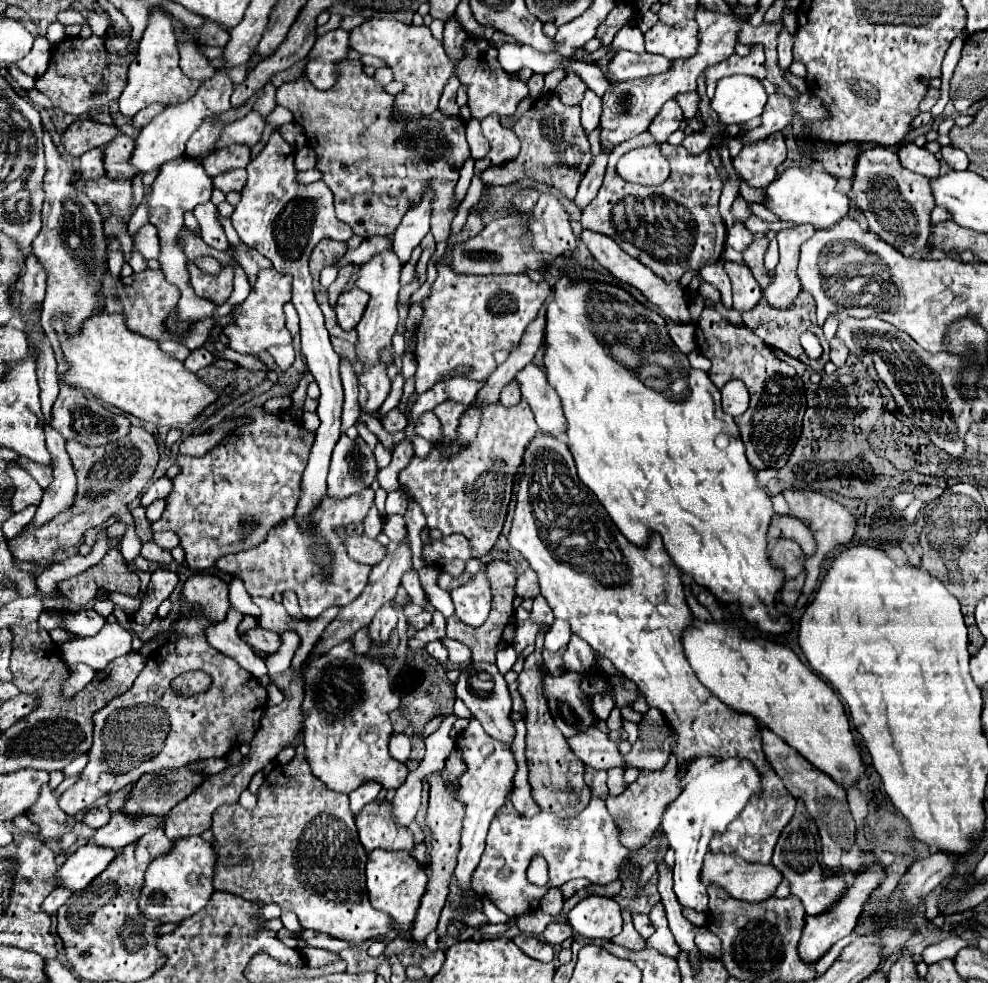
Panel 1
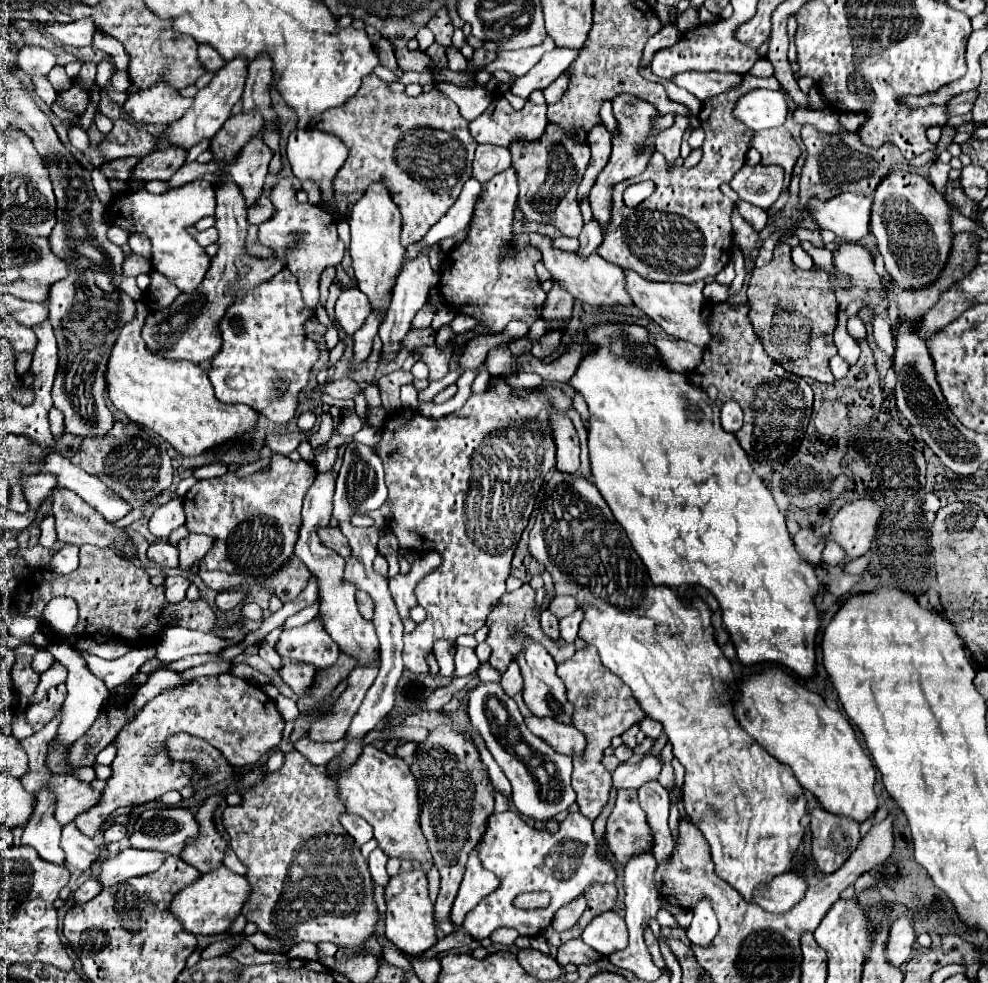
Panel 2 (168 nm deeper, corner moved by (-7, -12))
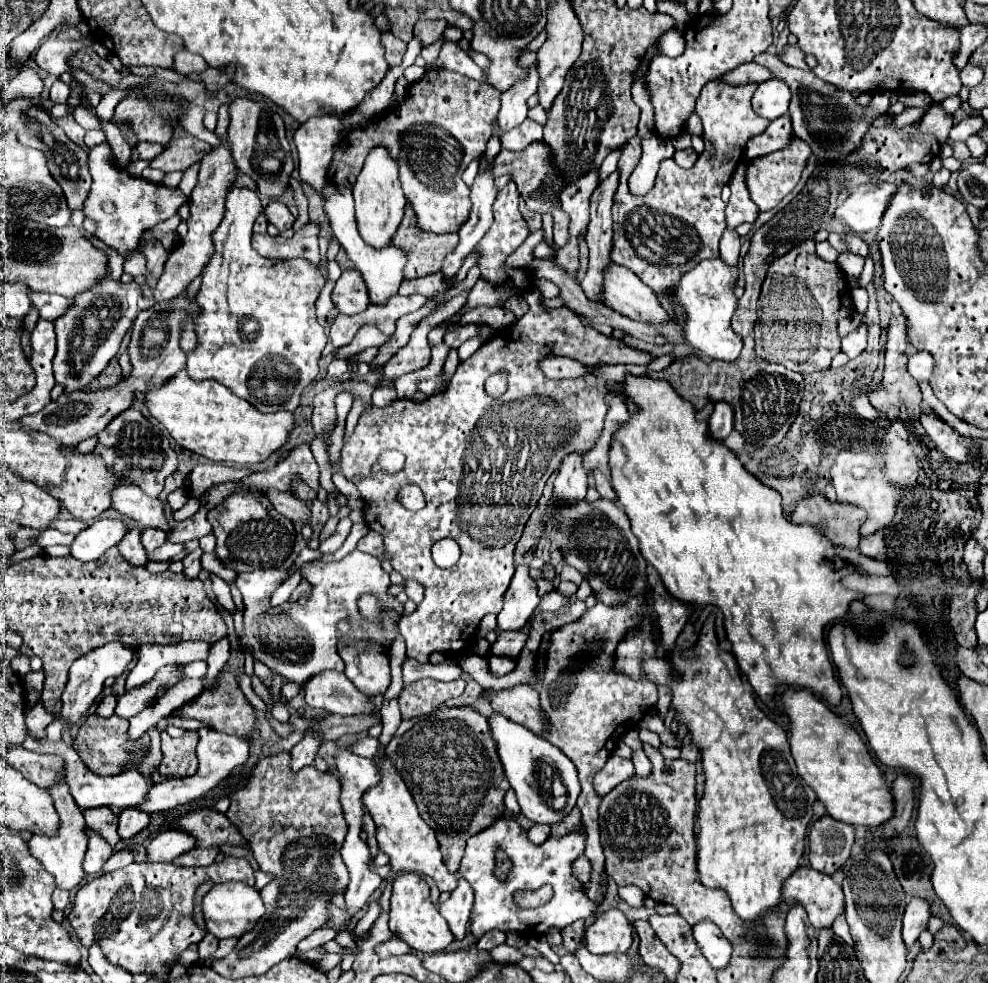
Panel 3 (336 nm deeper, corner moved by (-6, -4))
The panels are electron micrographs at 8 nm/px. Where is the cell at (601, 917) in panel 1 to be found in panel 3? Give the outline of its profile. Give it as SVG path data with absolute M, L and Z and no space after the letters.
M610 908L596 916L594 924L586 928L586 948L592 954L626 952L632 944L632 928L628 918L618 910Z

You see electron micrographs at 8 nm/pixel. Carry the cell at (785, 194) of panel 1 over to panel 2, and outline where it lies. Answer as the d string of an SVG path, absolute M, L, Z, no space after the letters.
M839 194L829 200L819 200L815 196L813 202L809 202L809 216L819 228L827 228L837 234L837 238L845 238L847 242L859 242L869 232L869 212L871 212L871 198L857 196L857 194Z

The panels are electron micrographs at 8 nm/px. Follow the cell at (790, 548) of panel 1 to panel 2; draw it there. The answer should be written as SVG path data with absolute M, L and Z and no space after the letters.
M801 530L793 536L793 544L799 552L799 556L811 564L817 564L821 560L823 550L823 536L817 536L813 530Z

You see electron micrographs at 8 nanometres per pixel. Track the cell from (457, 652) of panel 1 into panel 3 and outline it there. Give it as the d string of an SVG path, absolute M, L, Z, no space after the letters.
M492 656L490 658L490 672L496 676L504 676L512 672L514 666L516 666L516 658L512 656Z

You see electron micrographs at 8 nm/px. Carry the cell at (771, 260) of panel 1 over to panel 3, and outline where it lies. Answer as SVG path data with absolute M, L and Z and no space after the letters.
M818 242L816 244L816 252L820 258L824 258L826 262L836 262L838 260L838 252L828 244L828 242Z

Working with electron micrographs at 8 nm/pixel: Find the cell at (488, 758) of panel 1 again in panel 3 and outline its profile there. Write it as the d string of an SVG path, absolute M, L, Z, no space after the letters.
M460 878L458 888L452 892L452 896L440 904L440 914L446 918L456 940L462 940L468 932L472 904L474 904L474 892L464 878Z

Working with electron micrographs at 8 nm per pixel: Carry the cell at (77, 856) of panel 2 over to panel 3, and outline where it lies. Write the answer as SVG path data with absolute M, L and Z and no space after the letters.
M88 830L88 850L84 858L84 870L88 876L98 876L102 872L102 866L106 864L108 856L112 856L112 846L104 842L104 838L92 830Z

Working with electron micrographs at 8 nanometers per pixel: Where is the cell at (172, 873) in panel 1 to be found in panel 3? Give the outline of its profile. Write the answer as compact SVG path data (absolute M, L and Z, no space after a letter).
M224 882L214 886L202 902L202 912L206 918L206 928L210 934L214 934L218 940L222 938L240 938L242 934L256 928L256 922L264 916L264 902L260 898L260 892L252 886L246 886L242 882Z

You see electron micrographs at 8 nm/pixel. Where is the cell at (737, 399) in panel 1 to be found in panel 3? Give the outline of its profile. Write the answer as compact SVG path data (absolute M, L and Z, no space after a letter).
M718 402L714 406L712 416L708 418L708 436L712 440L722 442L732 432L732 428L734 428L734 412L732 412L732 406L726 404L726 402Z

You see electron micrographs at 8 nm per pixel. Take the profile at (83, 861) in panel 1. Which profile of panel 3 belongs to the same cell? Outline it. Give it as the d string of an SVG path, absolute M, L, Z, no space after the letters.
M160 830L146 840L148 862L172 862L176 856L196 848L196 838L184 830Z

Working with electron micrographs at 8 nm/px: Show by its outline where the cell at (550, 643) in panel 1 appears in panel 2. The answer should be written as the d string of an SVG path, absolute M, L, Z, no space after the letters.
M575 610L571 616L567 616L567 618L563 618L563 620L559 622L561 638L563 638L567 644L573 644L573 642L575 642L581 620L583 620L583 612L581 612L581 610Z

